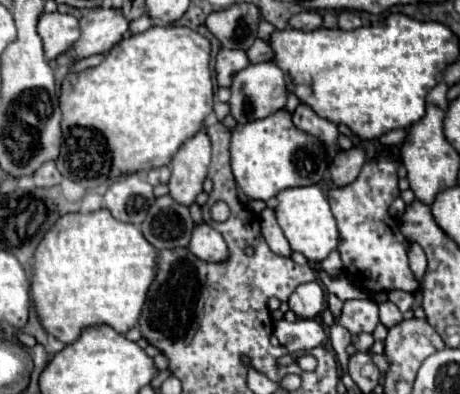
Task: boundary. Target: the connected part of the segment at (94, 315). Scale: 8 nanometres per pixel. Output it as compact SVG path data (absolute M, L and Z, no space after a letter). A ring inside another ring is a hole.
M97 210L89 214L65 214L61 216L43 236L35 250L35 274L31 280L33 308L39 316L43 330L63 344L71 344L79 338L85 326L107 324L113 330L125 334L135 326L139 312L143 308L147 290L155 276L157 250L143 240L143 234L133 224L119 222L107 210Z

